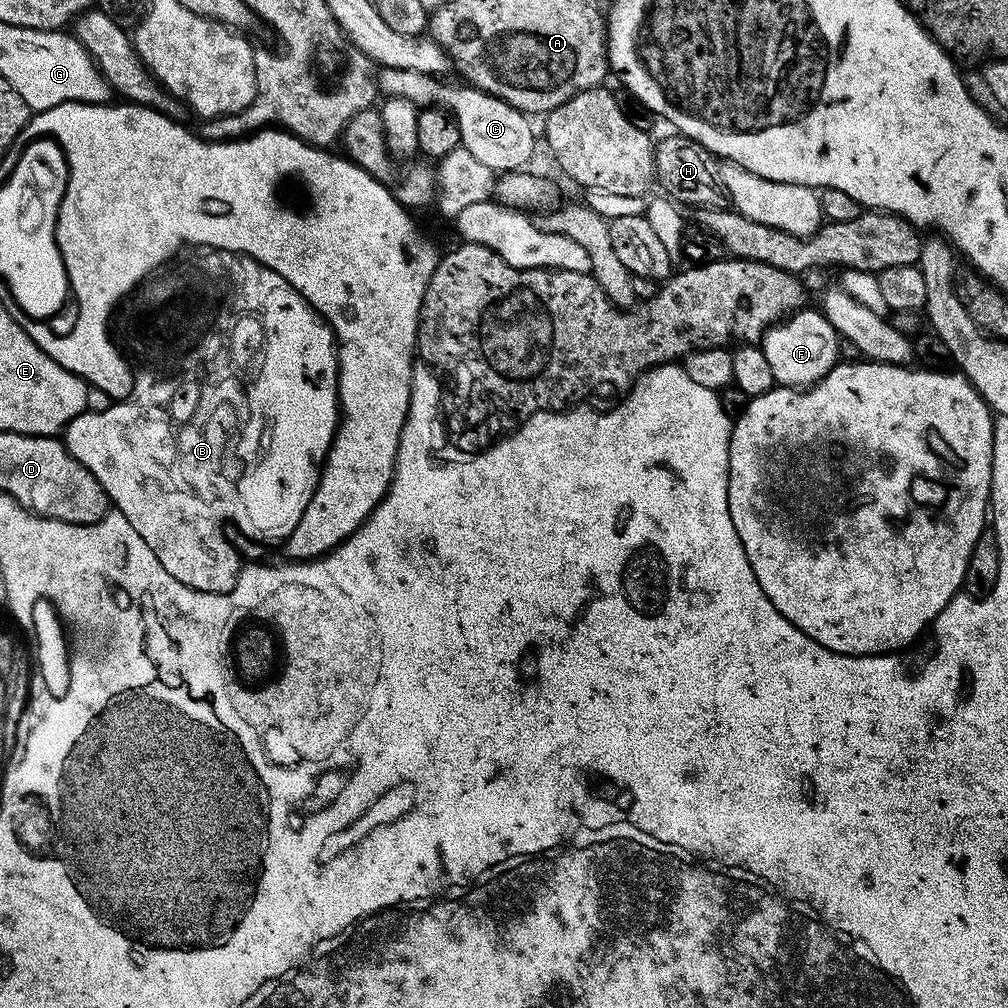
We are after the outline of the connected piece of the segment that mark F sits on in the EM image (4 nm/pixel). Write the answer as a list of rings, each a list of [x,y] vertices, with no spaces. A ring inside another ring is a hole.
[[[811,306],[773,324],[764,334],[762,349],[777,385],[807,389],[816,384],[841,359],[841,337],[820,310]]]

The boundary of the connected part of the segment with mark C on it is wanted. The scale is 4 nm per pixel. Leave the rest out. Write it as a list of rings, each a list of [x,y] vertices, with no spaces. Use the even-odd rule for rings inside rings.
[[[385,68],[379,73],[378,88],[385,97],[397,96],[421,109],[433,106],[447,108],[458,122],[462,147],[474,154],[478,162],[492,168],[496,174],[527,169],[536,152],[536,136],[532,133],[531,122],[528,121],[531,119],[506,101],[483,92],[481,88],[451,88],[442,81],[443,79],[414,70]]]

